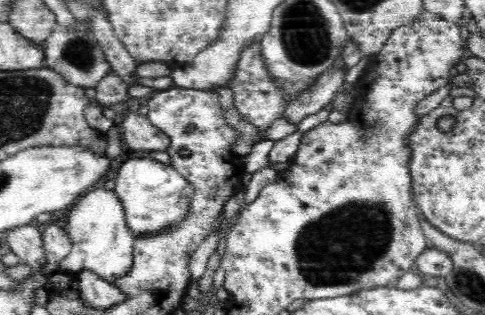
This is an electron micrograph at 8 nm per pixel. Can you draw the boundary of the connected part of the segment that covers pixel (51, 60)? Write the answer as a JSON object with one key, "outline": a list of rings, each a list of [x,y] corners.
{"outline":[[[75,22],[74,27],[63,27],[56,24],[49,38],[45,40],[44,67],[53,69],[67,82],[85,88],[94,88],[97,83],[108,73],[113,71],[105,59],[101,47],[92,35],[89,25]]]}

